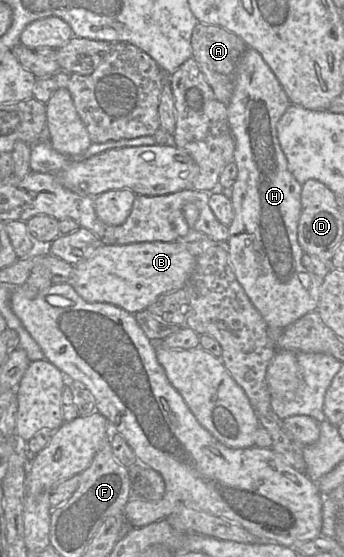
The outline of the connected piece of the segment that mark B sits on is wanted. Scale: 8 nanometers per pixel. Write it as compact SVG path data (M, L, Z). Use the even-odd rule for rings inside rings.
M176 240L102 244L89 258L74 265L67 283L87 302L110 303L135 314L159 296L184 288L195 264L196 257Z

